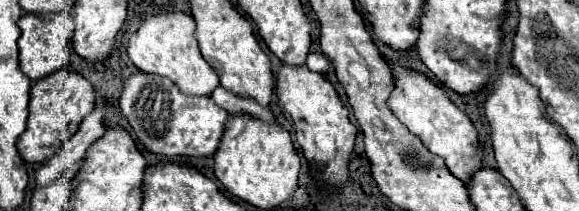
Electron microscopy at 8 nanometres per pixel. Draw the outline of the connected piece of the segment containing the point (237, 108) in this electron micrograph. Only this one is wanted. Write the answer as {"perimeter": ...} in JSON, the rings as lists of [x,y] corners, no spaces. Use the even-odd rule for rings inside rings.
{"perimeter":[[[221,86],[213,92],[211,100],[213,100],[219,108],[227,110],[231,116],[247,114],[247,116],[259,118],[259,120],[263,120],[263,122],[267,122],[267,124],[273,124],[273,122],[275,122],[275,118],[273,118],[273,114],[271,114],[271,110],[269,110],[269,108],[259,106],[255,100],[239,98],[239,96],[231,94],[231,92],[225,92],[225,88],[221,88]]]}

